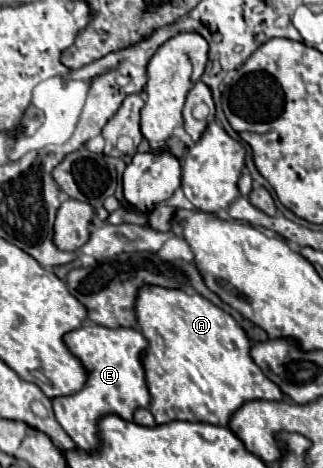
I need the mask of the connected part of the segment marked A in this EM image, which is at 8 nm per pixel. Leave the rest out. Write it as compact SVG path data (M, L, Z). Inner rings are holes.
M143 286L137 296L137 320L143 336L149 340L149 348L143 358L145 376L151 392L151 414L157 424L169 424L175 420L207 422L215 426L227 426L233 414L245 404L255 400L287 400L281 388L271 382L261 368L251 360L251 342L245 330L235 318L199 294L187 294L183 290L165 290L157 286Z

